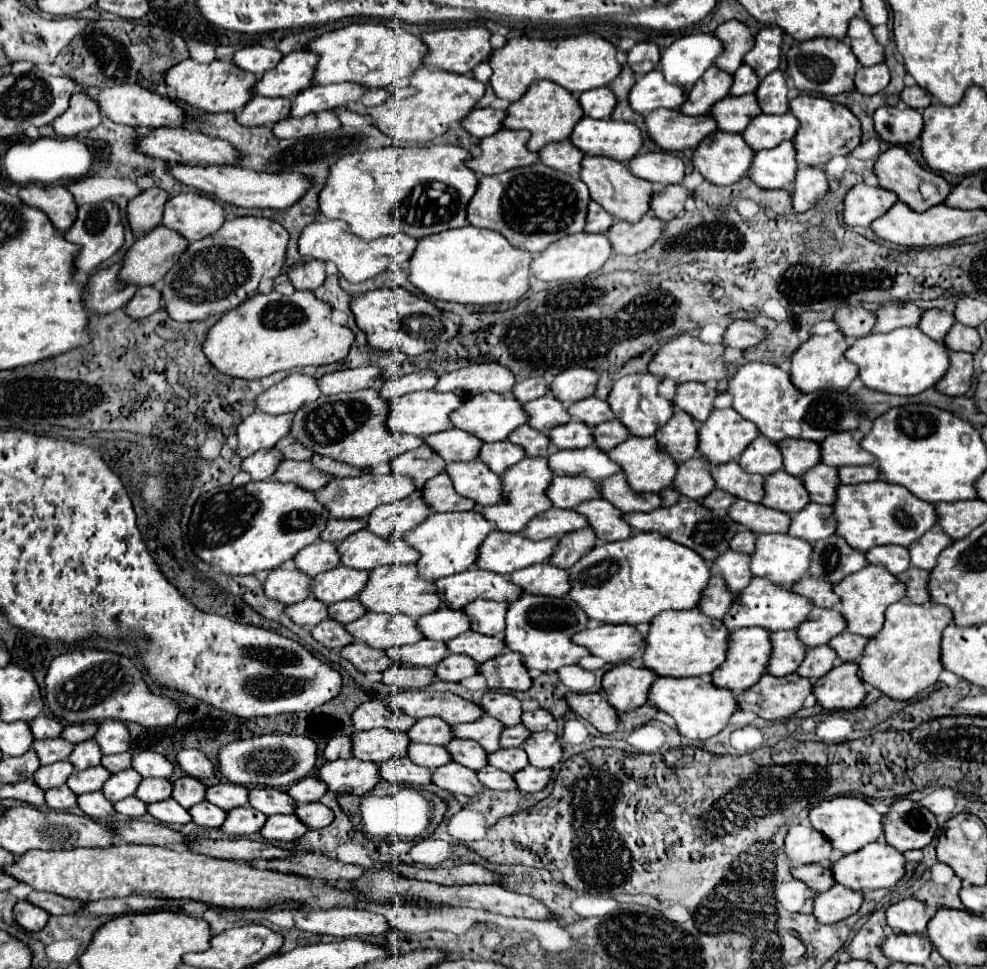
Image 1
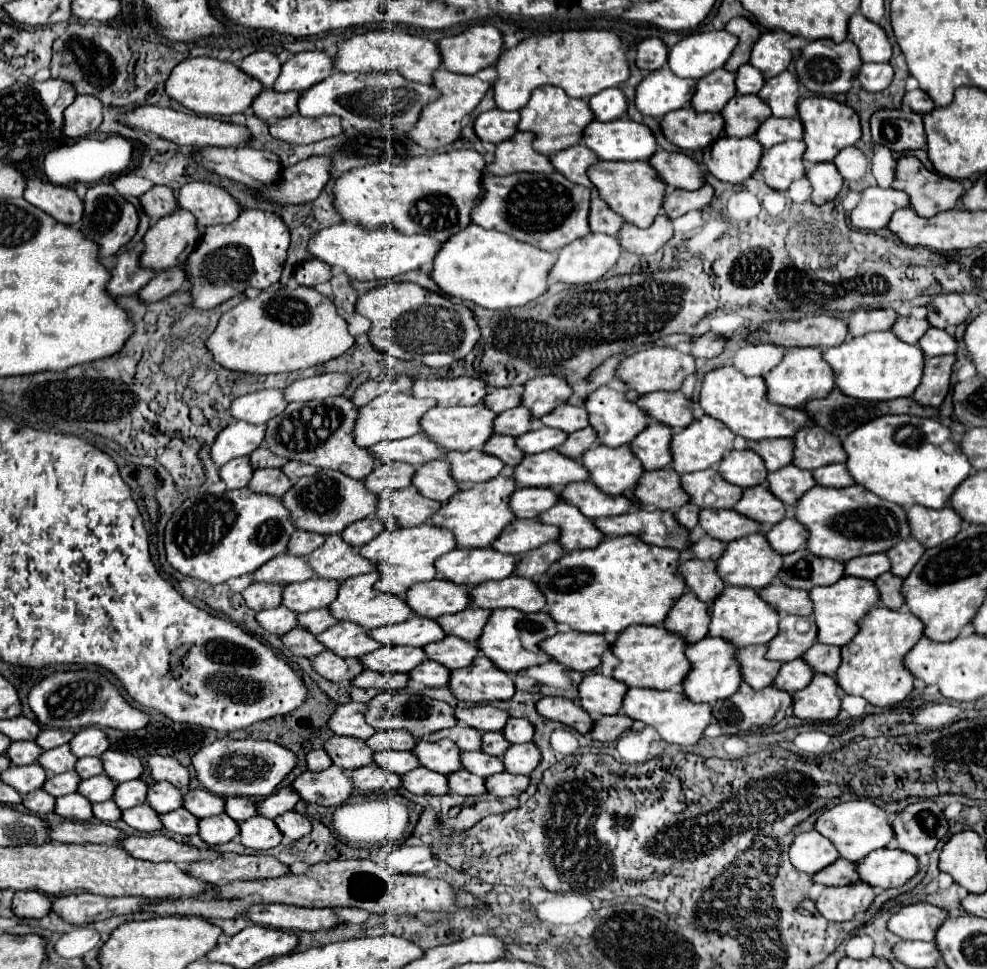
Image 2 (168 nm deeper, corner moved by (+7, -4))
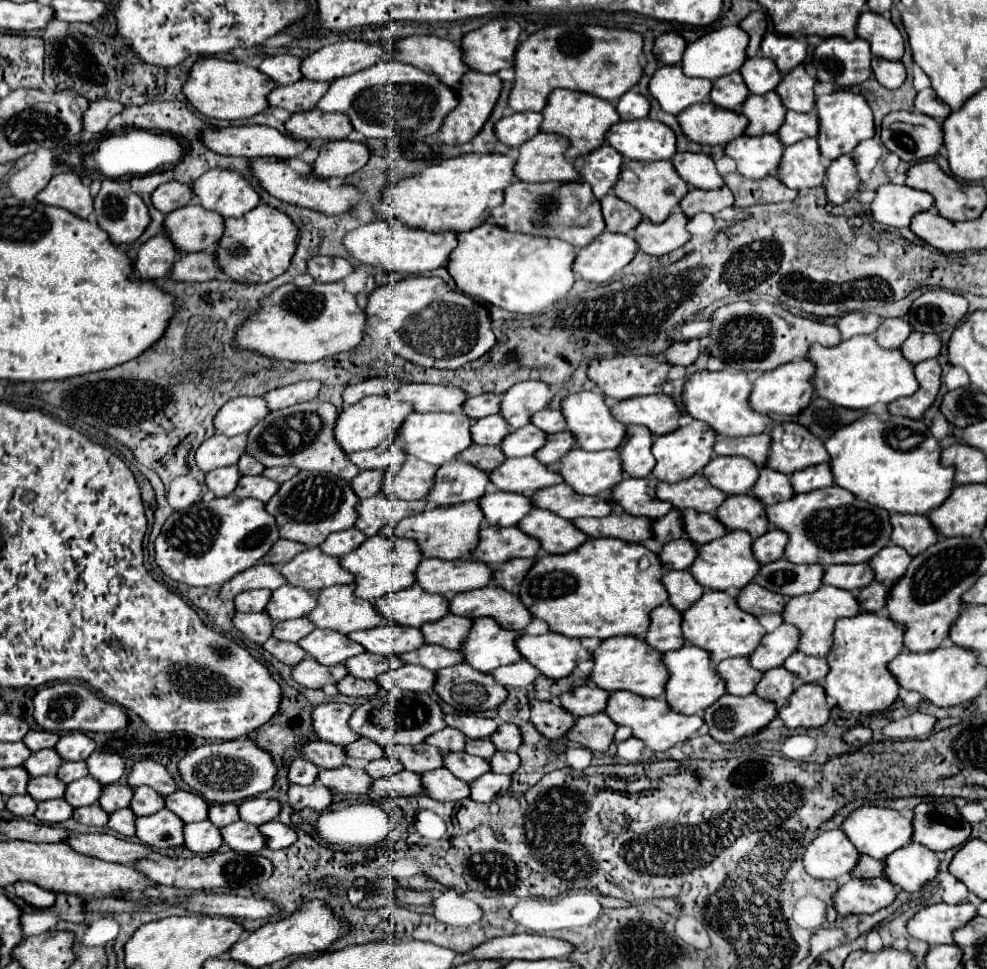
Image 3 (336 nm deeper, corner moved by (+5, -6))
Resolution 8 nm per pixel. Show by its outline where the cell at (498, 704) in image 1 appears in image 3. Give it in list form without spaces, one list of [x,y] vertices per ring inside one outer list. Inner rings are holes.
[[[446,714],[446,726],[458,728],[470,740],[490,738],[490,734],[498,728],[492,718],[478,718],[478,716],[460,716],[460,714]]]

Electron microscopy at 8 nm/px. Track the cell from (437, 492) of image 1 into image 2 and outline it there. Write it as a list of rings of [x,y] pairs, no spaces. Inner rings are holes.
[[[408,486],[398,492],[384,490],[380,494],[376,516],[384,522],[396,520],[402,528],[406,528],[428,522],[436,510],[440,510],[440,502],[432,502],[424,498],[416,486]]]

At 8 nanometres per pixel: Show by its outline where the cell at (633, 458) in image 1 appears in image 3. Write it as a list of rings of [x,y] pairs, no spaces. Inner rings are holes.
[[[574,448],[560,460],[558,474],[578,494],[596,496],[614,488],[622,480],[622,462],[618,452],[586,452]]]

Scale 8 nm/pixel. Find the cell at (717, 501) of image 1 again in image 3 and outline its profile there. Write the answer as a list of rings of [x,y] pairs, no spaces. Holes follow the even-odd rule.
[[[676,510],[668,512],[662,518],[652,520],[652,538],[660,540],[660,542],[670,542],[670,540],[678,540],[684,536],[682,530],[682,520],[680,514]]]

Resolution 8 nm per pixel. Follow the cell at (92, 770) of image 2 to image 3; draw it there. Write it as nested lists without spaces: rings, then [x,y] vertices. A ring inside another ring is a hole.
[[[64,762],[62,768],[58,768],[58,772],[56,772],[56,776],[60,780],[64,780],[64,784],[74,782],[74,780],[86,776],[86,774],[88,774],[88,770],[86,770],[84,762]]]

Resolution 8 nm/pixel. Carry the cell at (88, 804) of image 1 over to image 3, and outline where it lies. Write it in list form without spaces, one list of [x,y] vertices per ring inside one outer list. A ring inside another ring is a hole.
[[[56,798],[56,800],[38,802],[38,812],[34,812],[34,816],[38,822],[54,826],[72,818],[72,812],[74,808],[70,808],[70,804],[64,798]]]

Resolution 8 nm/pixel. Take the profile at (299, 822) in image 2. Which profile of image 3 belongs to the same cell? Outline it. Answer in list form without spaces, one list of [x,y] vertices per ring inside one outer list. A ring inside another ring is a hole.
[[[272,820],[272,822],[266,822],[262,826],[258,826],[258,830],[262,832],[264,840],[266,840],[266,846],[270,850],[282,850],[282,848],[288,848],[290,844],[294,844],[296,840],[296,832],[292,826],[286,826],[278,820]]]

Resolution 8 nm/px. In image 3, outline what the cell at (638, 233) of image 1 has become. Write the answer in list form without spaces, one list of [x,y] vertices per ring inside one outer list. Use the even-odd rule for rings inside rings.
[[[678,208],[664,222],[654,224],[652,220],[642,220],[634,230],[634,238],[642,252],[652,256],[664,256],[690,240],[690,232],[686,230],[688,216]]]

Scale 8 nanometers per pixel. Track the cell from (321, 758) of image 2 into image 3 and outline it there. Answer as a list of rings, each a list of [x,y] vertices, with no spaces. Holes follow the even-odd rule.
[[[302,758],[292,760],[290,770],[288,770],[288,780],[290,780],[290,784],[310,786],[310,784],[314,784],[316,776],[318,776],[318,768],[316,768],[314,764],[310,764],[310,762],[302,760]]]

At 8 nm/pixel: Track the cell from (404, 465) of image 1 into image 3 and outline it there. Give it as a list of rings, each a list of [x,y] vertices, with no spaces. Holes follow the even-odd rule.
[[[364,470],[350,484],[358,498],[370,498],[382,492],[382,480],[384,480],[382,470]]]

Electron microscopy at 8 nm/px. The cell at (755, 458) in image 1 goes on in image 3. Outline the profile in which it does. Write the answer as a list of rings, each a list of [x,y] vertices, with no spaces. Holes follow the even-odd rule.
[[[714,456],[702,470],[706,480],[724,494],[748,494],[758,480],[758,466],[742,456]]]

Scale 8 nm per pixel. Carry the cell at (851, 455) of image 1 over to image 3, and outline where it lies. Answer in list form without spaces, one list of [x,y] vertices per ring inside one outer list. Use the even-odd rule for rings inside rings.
[[[796,422],[774,424],[770,428],[770,452],[766,468],[782,474],[792,474],[812,464],[830,462],[824,444]]]

